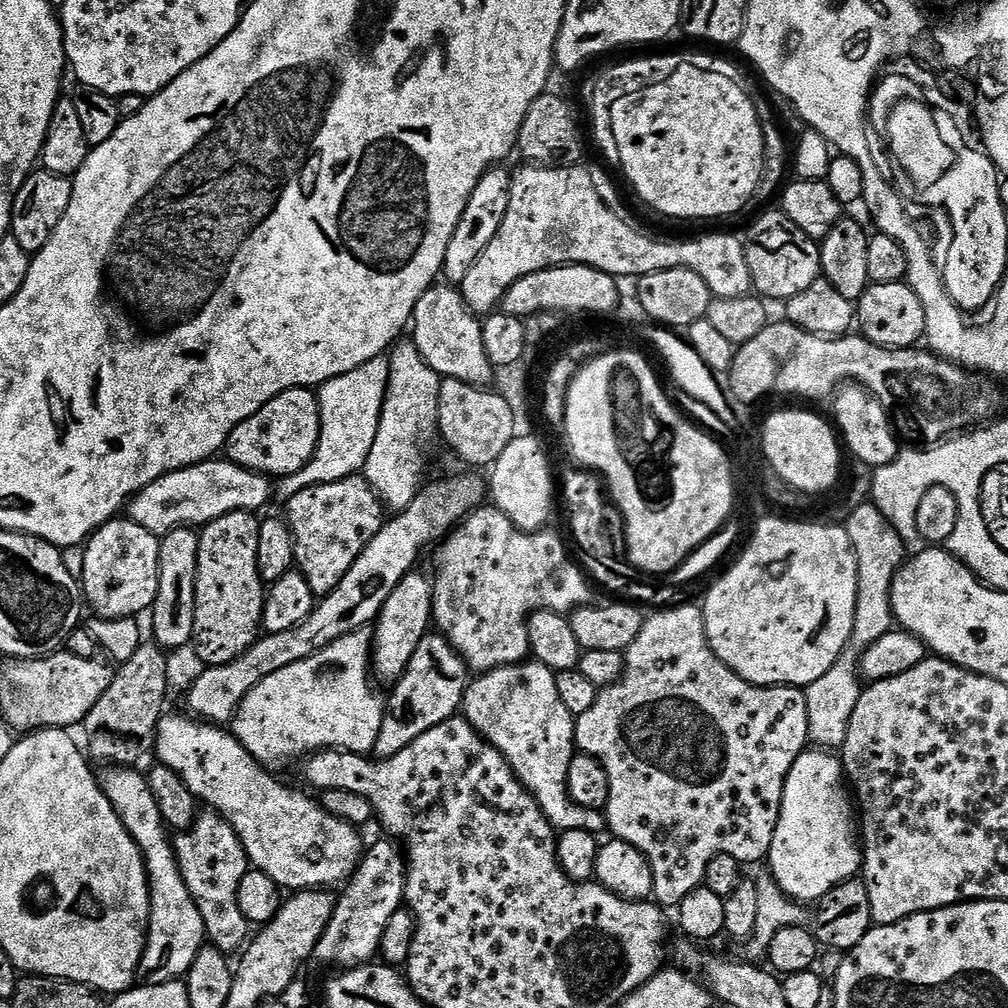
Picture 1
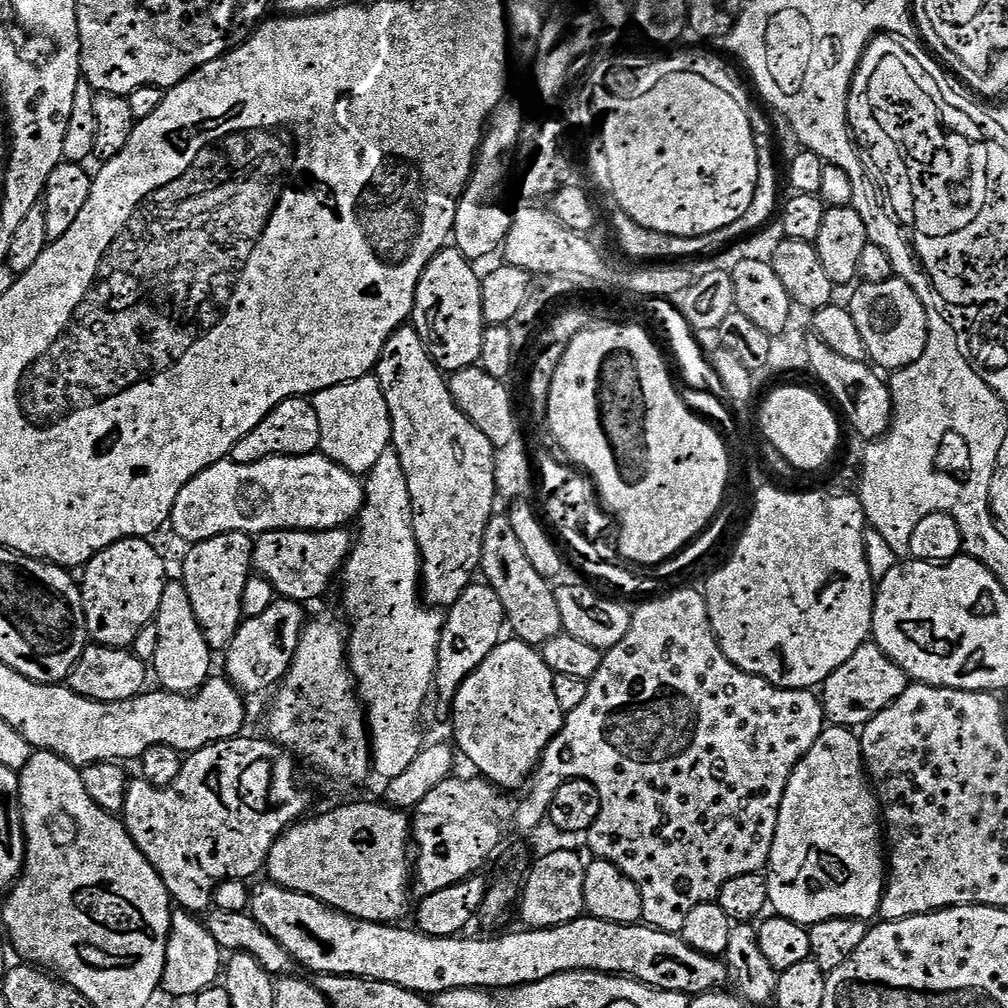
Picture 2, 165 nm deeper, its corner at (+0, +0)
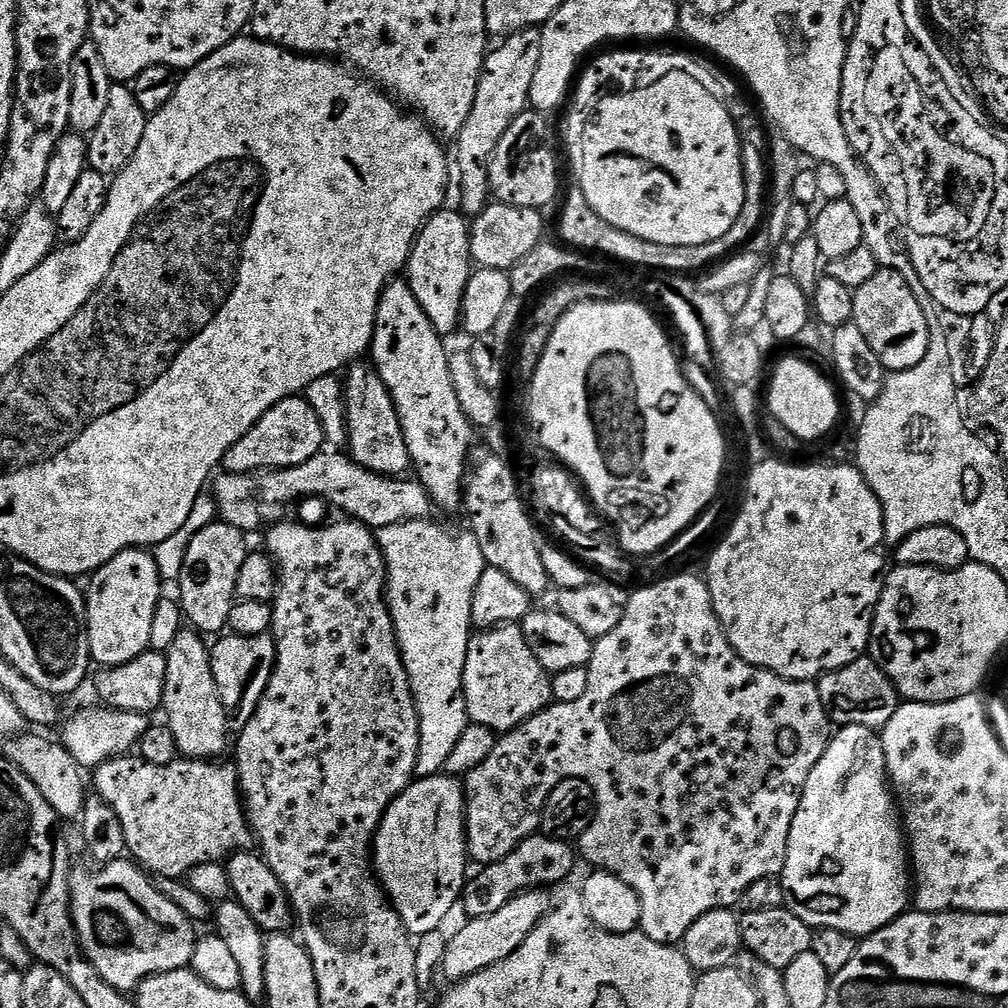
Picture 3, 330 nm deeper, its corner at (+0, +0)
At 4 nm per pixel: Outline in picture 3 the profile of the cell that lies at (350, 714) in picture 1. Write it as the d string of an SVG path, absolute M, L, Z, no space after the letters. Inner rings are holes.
M431 519L403 520L376 532L376 541L380 543L388 571L388 609L392 615L398 646L404 659L406 674L410 678L410 690L420 719L417 777L439 776L444 772L446 758L450 758L454 746L458 746L458 738L462 738L470 723L464 697L464 667L468 642L474 635L474 590L486 567L482 558L482 546L478 546L478 538L471 531L464 530L461 536L451 536L444 532L442 525L432 523Z

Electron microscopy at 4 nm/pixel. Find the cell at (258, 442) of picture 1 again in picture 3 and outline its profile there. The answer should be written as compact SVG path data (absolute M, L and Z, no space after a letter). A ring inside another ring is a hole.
M291 396L278 406L266 410L262 418L230 450L226 450L222 461L225 473L236 472L246 474L247 472L267 472L281 468L293 468L310 458L314 458L325 447L326 441L322 422L318 422L318 414L308 404L307 399L300 396Z

